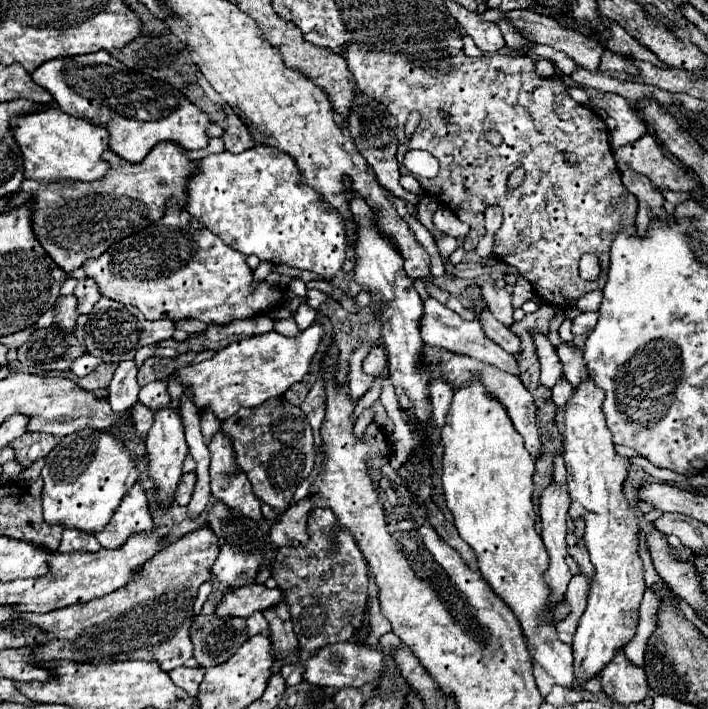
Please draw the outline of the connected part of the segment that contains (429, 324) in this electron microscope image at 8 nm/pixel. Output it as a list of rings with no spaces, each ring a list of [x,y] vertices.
[[[428,298],[424,302],[424,314],[422,314],[422,324],[420,324],[420,332],[422,332],[422,340],[424,344],[430,344],[430,346],[438,346],[438,348],[446,348],[450,352],[456,352],[456,354],[466,354],[470,358],[476,358],[476,360],[482,360],[482,362],[488,362],[504,372],[512,372],[512,374],[518,374],[518,364],[516,364],[516,358],[512,354],[508,354],[506,350],[502,350],[498,344],[494,344],[492,340],[488,340],[478,324],[478,320],[474,318],[472,322],[466,322],[462,320],[456,312],[452,312],[448,306],[442,306],[438,300],[432,300]]]

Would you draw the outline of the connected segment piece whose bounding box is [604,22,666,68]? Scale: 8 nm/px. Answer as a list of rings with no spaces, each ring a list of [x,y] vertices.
[[[610,22],[610,38],[608,40],[604,40],[606,44],[608,44],[608,48],[612,48],[614,52],[622,52],[624,56],[632,56],[632,58],[636,58],[636,60],[648,60],[648,62],[652,62],[654,66],[664,66],[666,68],[666,64],[662,62],[662,60],[658,60],[656,56],[654,56],[654,52],[650,52],[646,46],[642,46],[642,44],[638,44],[620,24],[616,24],[616,22]]]

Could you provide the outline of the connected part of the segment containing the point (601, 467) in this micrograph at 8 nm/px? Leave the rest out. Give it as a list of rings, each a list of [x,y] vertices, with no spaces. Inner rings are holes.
[[[584,380],[574,388],[570,402],[556,412],[556,426],[564,440],[564,462],[568,470],[568,490],[572,498],[570,516],[582,516],[586,520],[584,542],[590,560],[596,568],[596,576],[590,586],[588,606],[580,618],[572,650],[574,650],[574,674],[576,684],[582,686],[590,678],[596,678],[602,668],[620,652],[636,634],[638,608],[646,592],[642,560],[638,556],[638,518],[624,500],[622,484],[628,476],[630,460],[616,454],[612,432],[602,418],[604,392],[594,380]],[[584,476],[590,482],[580,482]]]

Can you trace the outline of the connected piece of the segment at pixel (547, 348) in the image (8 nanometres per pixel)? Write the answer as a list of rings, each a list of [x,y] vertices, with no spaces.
[[[532,332],[532,338],[534,338],[536,354],[540,360],[540,382],[546,388],[552,388],[562,376],[562,364],[558,360],[556,348],[550,344],[548,336],[544,336],[540,332]]]

